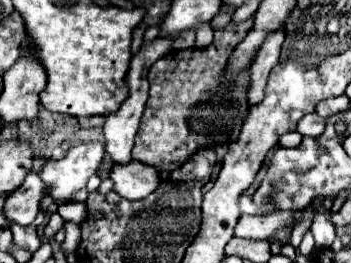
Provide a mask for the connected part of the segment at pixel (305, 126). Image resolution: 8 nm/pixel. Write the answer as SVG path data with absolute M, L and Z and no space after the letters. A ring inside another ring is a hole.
M307 114L303 116L303 120L299 120L297 124L297 132L303 136L319 136L325 128L325 118L321 118L319 114Z

